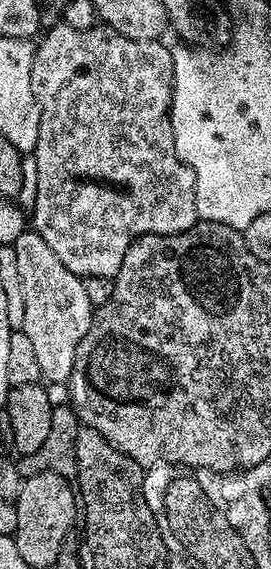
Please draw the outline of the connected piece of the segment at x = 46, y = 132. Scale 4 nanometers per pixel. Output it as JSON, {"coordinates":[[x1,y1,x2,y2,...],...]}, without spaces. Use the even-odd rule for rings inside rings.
{"coordinates":[[61,21,61,22,58,22,58,27,53,27,53,28,51,28,51,29,50,29,50,31,49,31,49,32,47,32,47,31,48,31,48,30,46,30,46,31,45,31,45,32,44,32,44,35,45,35,45,34,46,34,46,35,45,35,45,40,43,40,43,41,42,41,42,43,41,43,41,44,40,44,40,43,39,43,39,42,38,42,38,43,37,43,37,44,36,44,36,47,35,47,35,50,34,50,34,52,33,52,33,64,32,64,32,65,31,65,31,89,35,89,35,101,36,101,36,102,37,102,37,104,38,104,38,105,39,105,39,141,38,141,38,142,37,142,37,148,35,148,35,150,34,150,34,151,33,151,33,152,32,152,32,153,31,153,31,155,32,155,32,158,37,158,37,192,35,192,35,193,34,193,34,195,33,195,33,215,32,215,32,211,31,211,31,227,32,227,32,230,35,230,35,231,37,231,37,232,38,232,38,233,39,233,39,237,43,237,43,241,47,241,47,245,48,245,48,246,50,246,50,248,51,248,51,249,52,249,52,250,53,250,53,252,55,252,55,257,59,257,59,261,63,261,63,265,67,265,67,269,71,269,71,273,75,273,75,274,76,274,76,275,79,275,79,276,81,276,81,278,82,278,82,280,86,280,86,279,89,279,89,278,90,278,90,277,113,277,113,276,116,276,116,273,117,273,117,271,118,271,118,269,119,269,119,268,120,268,120,267,121,267,121,266,122,266,122,265,123,265,123,257,124,257,124,256,125,256,125,254,126,254,126,253,127,253,127,249,128,249,128,248,129,248,129,246,131,246,131,245,132,245,132,244,133,244,133,242,135,242,135,240,137,240,137,238,138,238,138,237,140,237,140,235,174,235,174,234,175,234,175,233,179,233,179,232,180,232,180,231,186,231,186,230,187,230,187,229,191,229,191,228,192,228,192,227,194,227,194,226,195,226,195,224,197,224,197,223,198,223,198,221,199,221,199,220,198,220,198,217,197,217,197,210,196,210,196,209,195,209,195,177,194,177,194,176,193,176,193,170,192,170,192,169,190,169,190,168,189,168,189,166,187,166,187,164,185,164,185,163,182,163,182,161,181,161,181,159,180,159,180,158,179,158,179,157,178,157,178,156,177,156,177,154,176,154,176,153,175,153,175,141,174,141,174,140,173,140,173,130,172,130,172,129,171,129,171,121,170,121,170,120,169,120,169,106,170,106,170,105,171,105,171,97,172,97,172,96,173,96,173,53,172,53,172,50,170,50,170,48,169,48,169,47,168,47,168,46,167,46,167,47,166,47,166,48,165,48,165,47,164,47,164,45,163,45,163,44,164,44,164,42,161,42,161,41,158,41,158,40,155,40,155,39,132,39,132,38,131,38,131,37,123,37,123,33,119,33,119,32,118,32,118,31,116,31,116,30,115,30,115,28,114,28,114,27,107,27,107,26,104,26,104,25,98,25,98,26,95,26,95,27,92,27,92,28,91,28,91,29,83,29,83,30,82,30,82,31,80,31,80,30,79,30,79,29,71,29,71,28,70,28,70,27,69,27,69,26,67,26,67,24,66,24,66,23,65,23,65,22,63,22,63,21]]}

